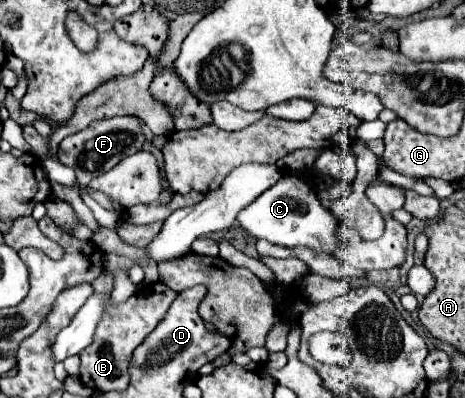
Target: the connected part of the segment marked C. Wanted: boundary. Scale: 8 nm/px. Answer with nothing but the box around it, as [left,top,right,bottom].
[239,171,339,255]

